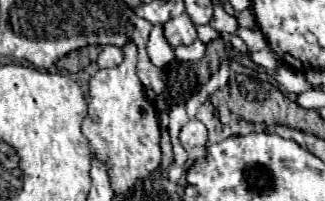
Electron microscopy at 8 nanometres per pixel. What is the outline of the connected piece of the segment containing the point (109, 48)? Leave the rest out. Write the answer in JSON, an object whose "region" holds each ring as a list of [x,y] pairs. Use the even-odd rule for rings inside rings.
{"region":[[[106,45],[106,47],[102,49],[102,53],[98,55],[96,63],[98,63],[100,69],[120,65],[120,63],[122,63],[122,49],[120,49],[120,47],[114,47],[114,45]]]}

